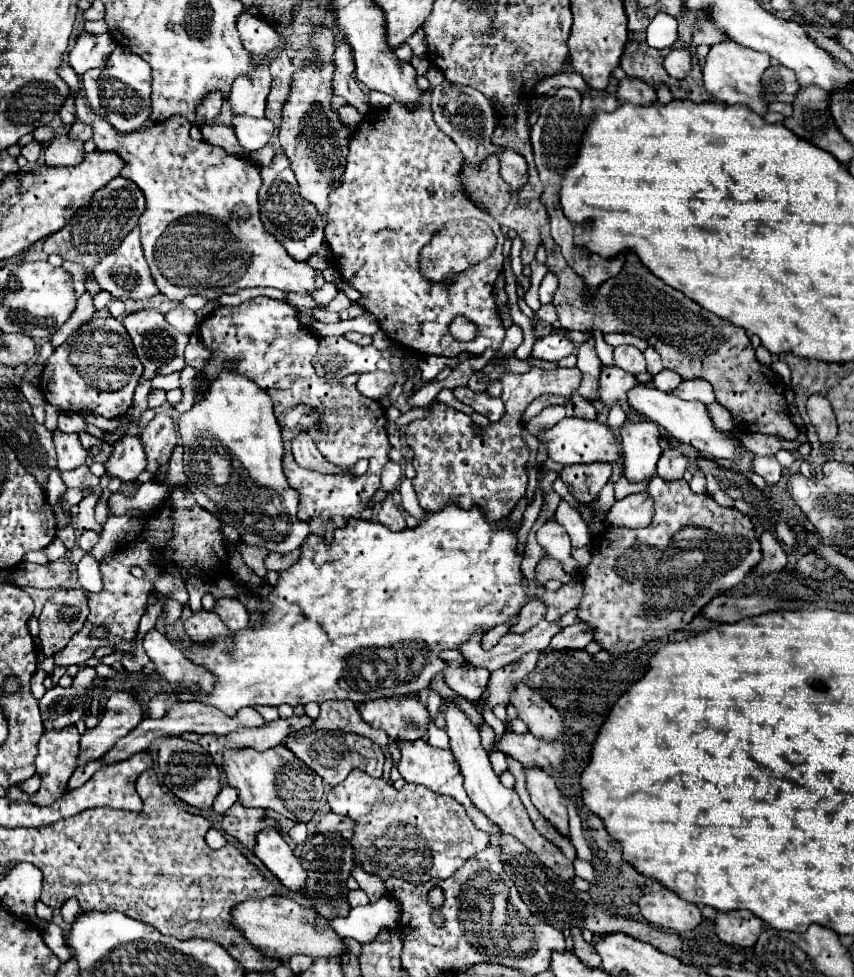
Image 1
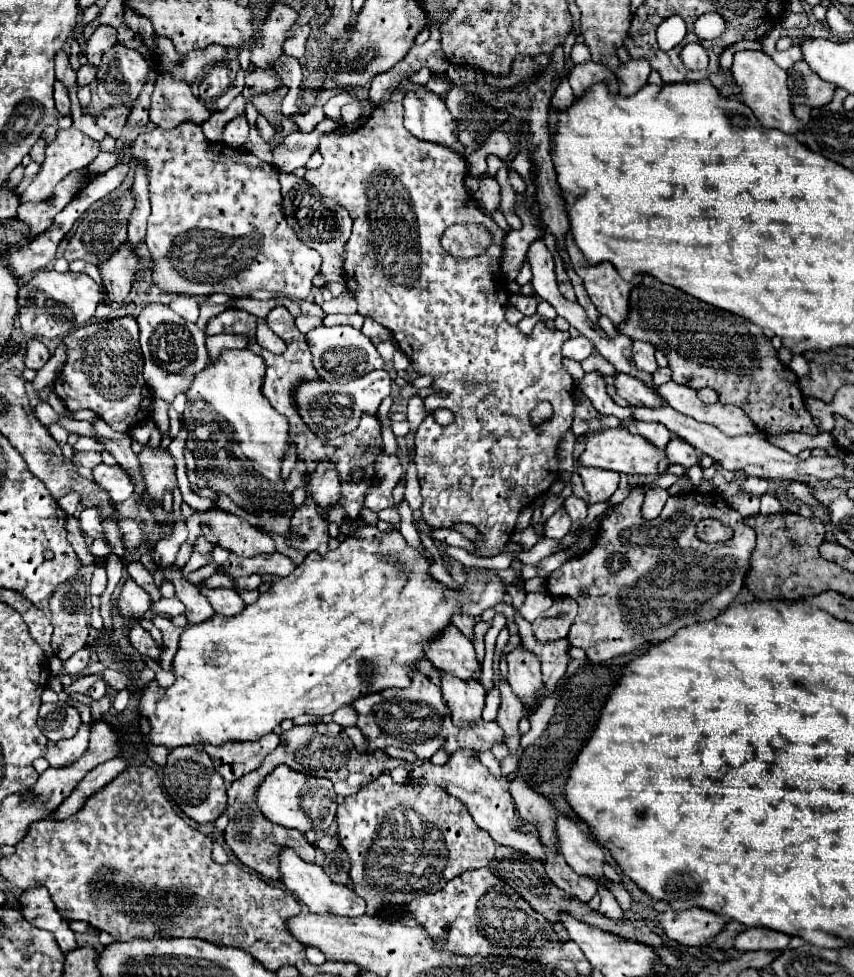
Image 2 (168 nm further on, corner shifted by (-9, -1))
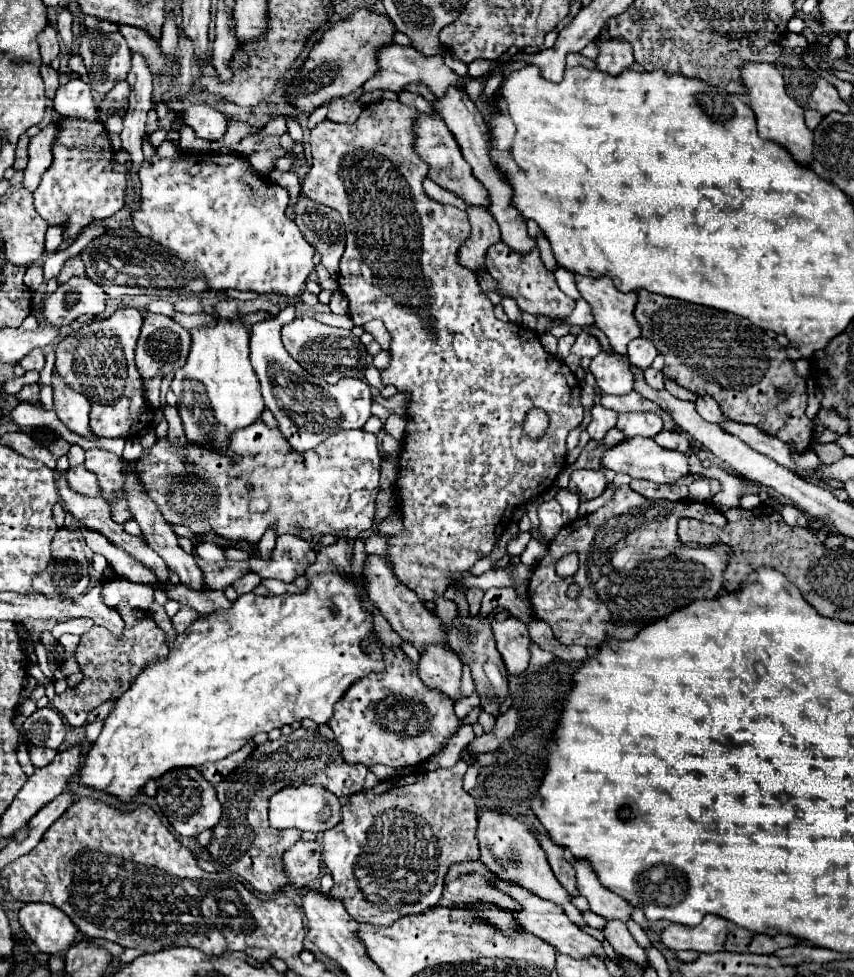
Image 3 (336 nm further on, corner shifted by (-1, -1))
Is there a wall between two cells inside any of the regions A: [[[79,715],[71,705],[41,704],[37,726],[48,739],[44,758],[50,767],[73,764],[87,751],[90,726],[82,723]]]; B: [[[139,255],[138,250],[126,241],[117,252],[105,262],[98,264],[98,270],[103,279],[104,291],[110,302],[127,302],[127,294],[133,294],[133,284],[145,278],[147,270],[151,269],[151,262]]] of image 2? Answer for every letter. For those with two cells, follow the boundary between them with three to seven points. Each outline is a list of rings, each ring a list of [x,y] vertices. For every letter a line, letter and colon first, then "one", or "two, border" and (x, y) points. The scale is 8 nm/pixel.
A: two, border (82, 723), (70, 737), (59, 741), (48, 741)
B: one

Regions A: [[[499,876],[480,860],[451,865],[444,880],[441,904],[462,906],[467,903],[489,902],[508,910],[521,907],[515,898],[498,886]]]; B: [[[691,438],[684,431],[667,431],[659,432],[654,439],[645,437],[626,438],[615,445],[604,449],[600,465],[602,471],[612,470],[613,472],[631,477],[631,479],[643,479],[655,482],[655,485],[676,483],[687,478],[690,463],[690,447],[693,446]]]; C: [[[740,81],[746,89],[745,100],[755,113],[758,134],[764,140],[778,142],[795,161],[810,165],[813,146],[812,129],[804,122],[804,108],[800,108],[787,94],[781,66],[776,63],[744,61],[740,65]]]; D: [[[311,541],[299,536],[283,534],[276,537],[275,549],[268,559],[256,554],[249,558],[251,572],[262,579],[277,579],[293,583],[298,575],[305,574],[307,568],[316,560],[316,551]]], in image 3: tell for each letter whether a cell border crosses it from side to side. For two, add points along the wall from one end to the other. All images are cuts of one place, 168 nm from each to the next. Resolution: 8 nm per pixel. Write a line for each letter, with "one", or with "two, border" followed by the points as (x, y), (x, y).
A: one
B: two, border (653, 441), (662, 447), (674, 449), (687, 455)
C: one
D: one

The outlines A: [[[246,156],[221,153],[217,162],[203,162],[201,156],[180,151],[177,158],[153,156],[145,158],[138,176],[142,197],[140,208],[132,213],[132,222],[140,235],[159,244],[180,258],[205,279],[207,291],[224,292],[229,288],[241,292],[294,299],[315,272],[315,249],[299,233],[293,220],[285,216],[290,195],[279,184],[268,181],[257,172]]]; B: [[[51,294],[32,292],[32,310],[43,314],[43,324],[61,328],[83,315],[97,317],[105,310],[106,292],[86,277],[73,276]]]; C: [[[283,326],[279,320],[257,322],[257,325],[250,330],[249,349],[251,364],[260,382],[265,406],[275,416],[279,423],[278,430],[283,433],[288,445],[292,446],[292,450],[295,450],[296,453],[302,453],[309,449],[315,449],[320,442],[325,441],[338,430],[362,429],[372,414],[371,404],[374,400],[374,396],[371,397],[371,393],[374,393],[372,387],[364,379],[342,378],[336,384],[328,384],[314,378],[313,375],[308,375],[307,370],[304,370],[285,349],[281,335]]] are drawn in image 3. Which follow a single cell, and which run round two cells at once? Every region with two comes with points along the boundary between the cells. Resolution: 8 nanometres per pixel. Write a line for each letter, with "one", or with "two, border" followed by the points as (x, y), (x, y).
A: one
B: one
C: one

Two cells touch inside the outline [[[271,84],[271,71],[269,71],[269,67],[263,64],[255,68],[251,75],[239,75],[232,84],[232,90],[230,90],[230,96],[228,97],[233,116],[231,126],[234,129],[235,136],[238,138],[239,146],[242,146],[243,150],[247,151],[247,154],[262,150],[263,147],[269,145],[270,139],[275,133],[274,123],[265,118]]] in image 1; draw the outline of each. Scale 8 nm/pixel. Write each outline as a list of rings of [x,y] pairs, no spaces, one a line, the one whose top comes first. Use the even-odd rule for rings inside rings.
[[[263,64],[255,68],[251,75],[239,75],[228,97],[232,116],[242,114],[255,119],[265,118],[271,84],[271,71]]]
[[[242,114],[233,116],[231,126],[238,138],[239,146],[242,146],[247,154],[262,150],[269,145],[275,133],[272,121],[266,118],[255,119]]]

